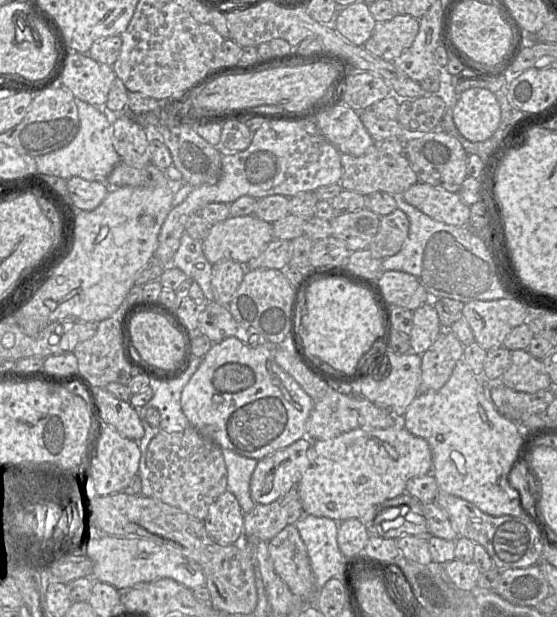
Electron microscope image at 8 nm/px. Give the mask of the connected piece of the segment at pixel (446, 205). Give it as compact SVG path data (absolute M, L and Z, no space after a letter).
M417 182L408 188L402 197L434 220L448 225L468 225L470 206L462 200L458 192Z

